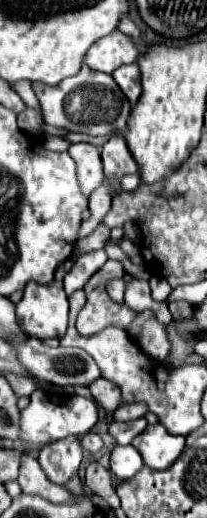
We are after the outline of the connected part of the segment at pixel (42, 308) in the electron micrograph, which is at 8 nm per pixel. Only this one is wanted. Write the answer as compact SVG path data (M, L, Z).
M29 282L17 304L17 322L33 338L61 338L67 328L69 302L61 282Z

